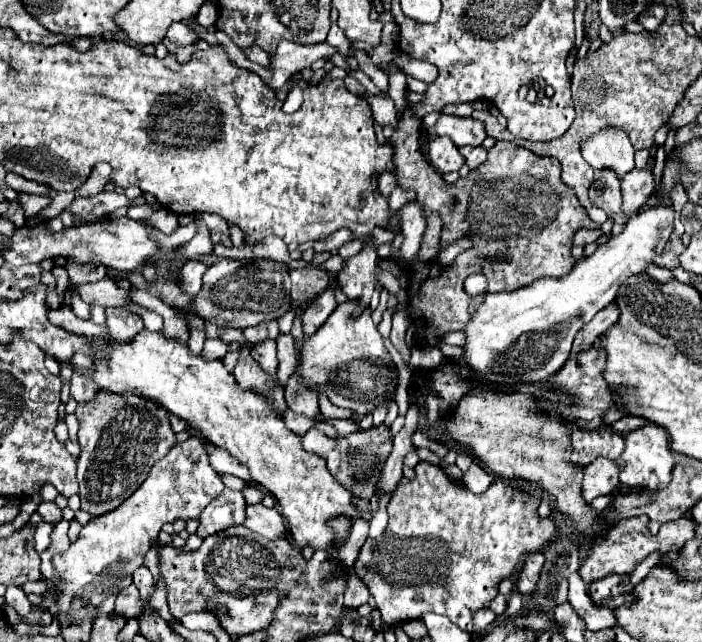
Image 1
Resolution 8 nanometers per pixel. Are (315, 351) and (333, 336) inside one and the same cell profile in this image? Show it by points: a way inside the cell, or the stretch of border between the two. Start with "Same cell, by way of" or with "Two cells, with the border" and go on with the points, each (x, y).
Same cell, by way of (323, 342)

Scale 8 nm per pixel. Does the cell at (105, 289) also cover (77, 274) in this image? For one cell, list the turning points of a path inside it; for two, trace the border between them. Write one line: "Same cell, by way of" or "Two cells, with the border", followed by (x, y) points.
Two cells, with the border (76, 287), (82, 284), (91, 284), (94, 282), (99, 282), (100, 280), (103, 280), (104, 278), (106, 278), (106, 276), (109, 276), (110, 274)

